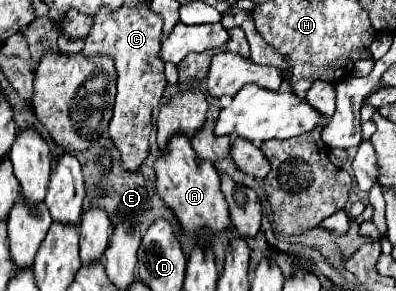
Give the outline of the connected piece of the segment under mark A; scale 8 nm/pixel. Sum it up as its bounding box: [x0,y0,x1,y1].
[155,133,231,235]

